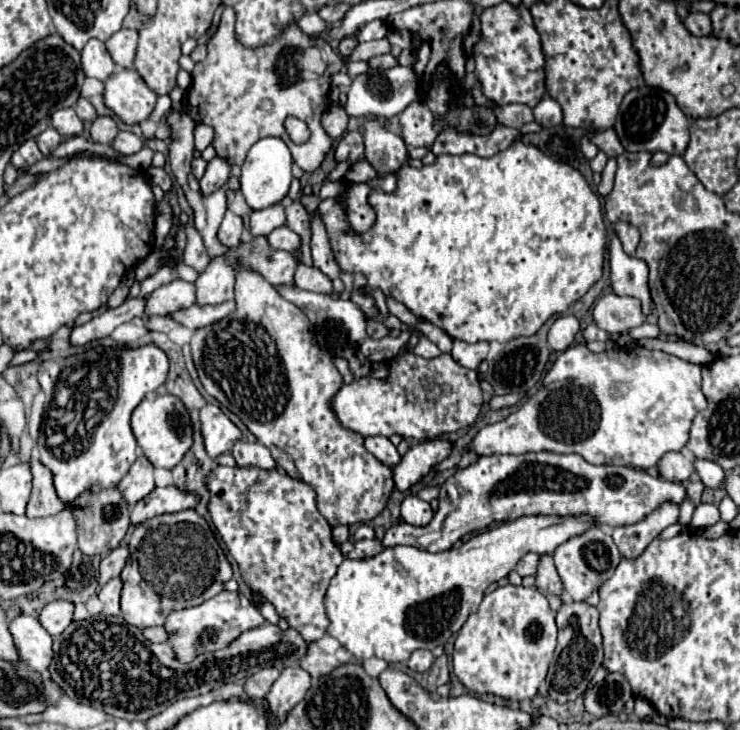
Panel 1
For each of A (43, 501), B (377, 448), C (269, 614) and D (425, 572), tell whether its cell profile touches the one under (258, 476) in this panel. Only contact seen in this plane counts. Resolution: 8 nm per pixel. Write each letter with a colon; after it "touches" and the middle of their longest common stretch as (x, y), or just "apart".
A: apart
B: apart
C: touches (271, 604)
D: touches (324, 596)

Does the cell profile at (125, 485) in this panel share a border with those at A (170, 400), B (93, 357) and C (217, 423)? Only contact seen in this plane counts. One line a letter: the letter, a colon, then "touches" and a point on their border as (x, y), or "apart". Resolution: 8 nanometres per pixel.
A: touches (147, 458)
B: touches (128, 470)
C: apart

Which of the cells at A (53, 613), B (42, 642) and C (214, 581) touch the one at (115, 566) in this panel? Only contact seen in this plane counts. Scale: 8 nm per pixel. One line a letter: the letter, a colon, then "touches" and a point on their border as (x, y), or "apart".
A: apart
B: apart
C: touches (127, 560)

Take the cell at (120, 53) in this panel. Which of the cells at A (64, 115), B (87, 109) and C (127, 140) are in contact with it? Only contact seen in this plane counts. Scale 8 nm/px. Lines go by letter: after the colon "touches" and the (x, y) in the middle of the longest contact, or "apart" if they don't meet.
A: apart
B: apart
C: apart

